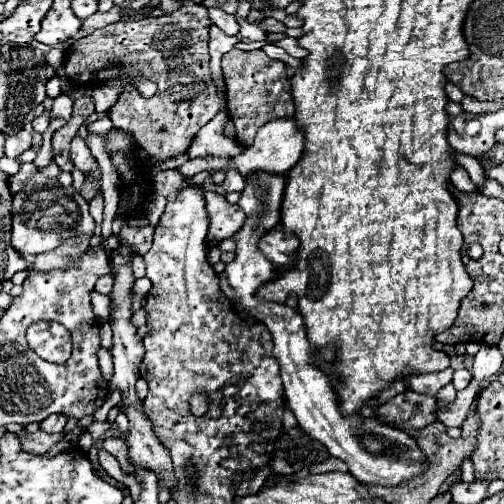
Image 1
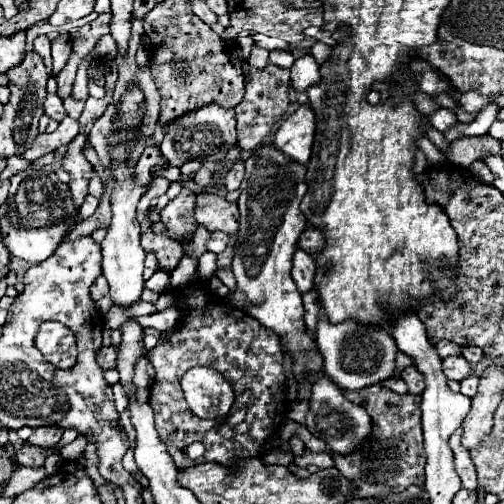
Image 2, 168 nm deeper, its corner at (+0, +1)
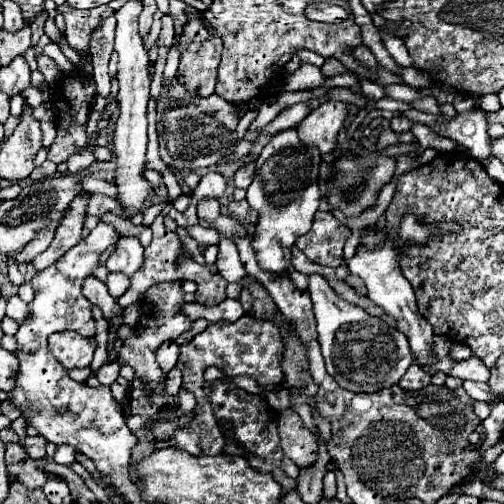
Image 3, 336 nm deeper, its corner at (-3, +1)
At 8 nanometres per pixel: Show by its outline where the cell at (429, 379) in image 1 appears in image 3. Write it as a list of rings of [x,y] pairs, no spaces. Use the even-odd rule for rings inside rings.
[[[417,364],[409,366],[409,370],[403,374],[403,378],[401,378],[401,382],[399,382],[399,386],[401,386],[403,390],[413,390],[413,392],[423,390],[423,388],[427,388],[429,384],[431,384],[431,376],[425,374],[423,368],[417,366]]]

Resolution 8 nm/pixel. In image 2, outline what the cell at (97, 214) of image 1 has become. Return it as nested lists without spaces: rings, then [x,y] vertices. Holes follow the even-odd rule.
[[[92,170],[92,176],[90,176],[90,184],[88,184],[88,194],[100,198],[104,192],[104,182],[100,178],[100,174],[96,170]]]

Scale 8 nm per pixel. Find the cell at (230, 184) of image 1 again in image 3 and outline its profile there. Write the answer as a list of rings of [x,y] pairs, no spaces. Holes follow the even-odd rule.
[[[247,164],[247,166],[239,168],[235,174],[235,186],[247,188],[253,182],[253,176],[255,176],[255,164]]]

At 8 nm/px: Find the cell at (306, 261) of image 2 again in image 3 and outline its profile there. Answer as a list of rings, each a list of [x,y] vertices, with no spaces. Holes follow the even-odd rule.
[[[319,274],[309,276],[309,294],[327,372],[341,388],[351,392],[377,392],[401,380],[413,364],[413,352],[405,334],[389,328],[381,318],[367,314],[363,308],[339,298]]]

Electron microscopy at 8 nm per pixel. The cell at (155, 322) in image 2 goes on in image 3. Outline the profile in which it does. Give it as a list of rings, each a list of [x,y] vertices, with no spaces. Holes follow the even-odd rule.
[[[89,276],[83,280],[83,296],[93,304],[93,306],[99,306],[103,310],[103,316],[107,322],[111,320],[121,320],[123,322],[123,316],[115,304],[115,298],[111,298],[111,294],[107,292],[107,286],[105,282],[97,280],[95,276]]]

